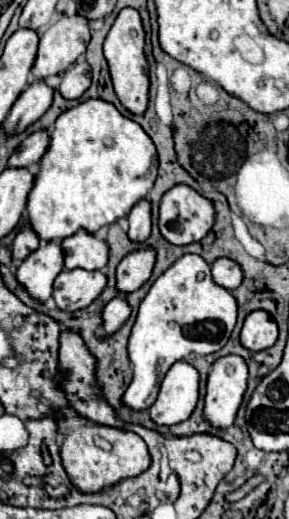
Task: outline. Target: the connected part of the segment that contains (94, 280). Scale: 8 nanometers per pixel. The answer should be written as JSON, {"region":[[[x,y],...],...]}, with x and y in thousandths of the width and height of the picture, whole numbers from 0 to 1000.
{"region":[[[256,518],[249,526],[208,526],[187,541],[187,580],[208,599],[249,603],[304,592],[360,557],[367,530],[353,522],[291,526]]]}

